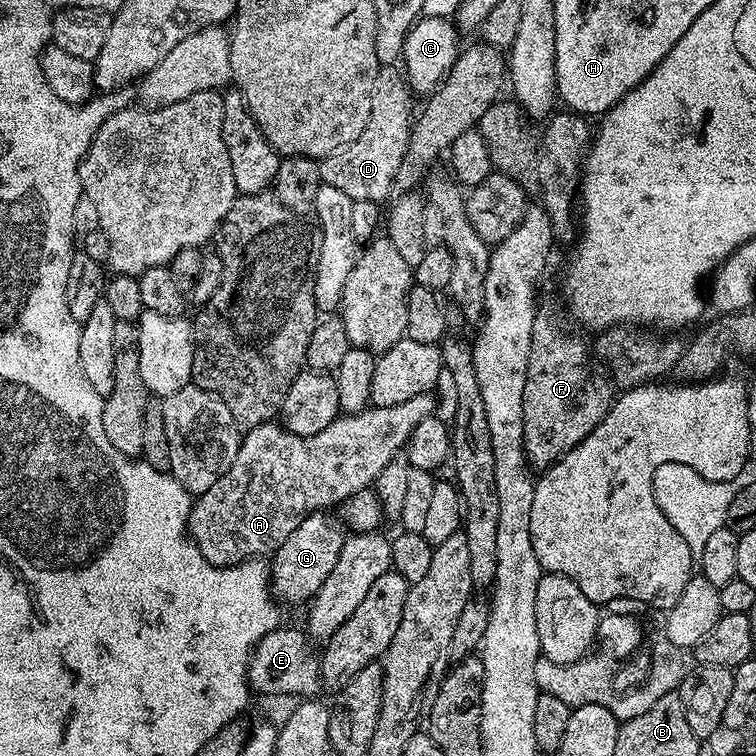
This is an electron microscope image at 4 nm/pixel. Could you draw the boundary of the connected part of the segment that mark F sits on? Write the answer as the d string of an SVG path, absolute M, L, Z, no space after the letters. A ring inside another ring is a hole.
M537 311L534 318L534 334L530 338L530 358L526 362L526 387L522 390L522 426L524 427L524 452L528 456L529 465L533 469L543 470L555 461L560 460L570 449L578 446L578 442L582 442L582 438L586 438L586 434L590 434L594 430L594 426L598 426L598 422L602 422L602 418L606 418L606 414L612 408L614 399L614 385L607 375L600 374L597 378L594 373L588 372L588 368L584 363L590 360L590 344L584 341L582 337L575 336L570 329L564 328L564 324L552 312Z

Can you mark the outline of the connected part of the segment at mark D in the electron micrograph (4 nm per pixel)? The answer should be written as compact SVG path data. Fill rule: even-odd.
M382 66L378 70L378 78L374 78L366 130L362 130L362 134L358 134L356 141L348 145L346 150L319 161L321 181L342 190L342 194L346 194L352 201L387 201L411 136L414 121L412 98L414 96L405 73L396 66Z

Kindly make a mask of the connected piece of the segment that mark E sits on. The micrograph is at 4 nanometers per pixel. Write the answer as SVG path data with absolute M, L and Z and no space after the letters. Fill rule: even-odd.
M281 626L257 642L248 660L248 682L255 691L257 688L272 696L295 698L312 698L319 693L316 691L321 691L320 656L317 649L311 648L309 637L301 629L300 632L296 628Z

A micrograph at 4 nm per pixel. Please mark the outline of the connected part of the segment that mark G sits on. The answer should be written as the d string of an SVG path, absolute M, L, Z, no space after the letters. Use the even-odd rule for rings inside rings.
M327 511L312 512L278 546L278 550L270 557L270 587L277 601L288 604L307 605L313 596L318 594L322 582L334 570L334 562L338 562L338 554L342 554L342 546L346 539L346 529L335 515ZM336 519L336 520L335 520ZM285 600L285 601L284 601Z

